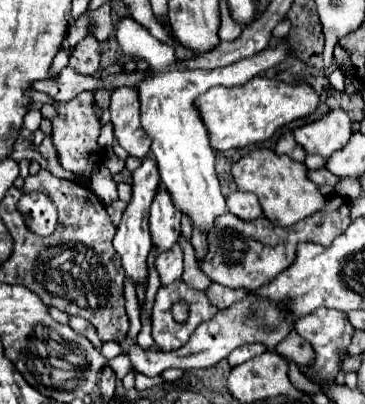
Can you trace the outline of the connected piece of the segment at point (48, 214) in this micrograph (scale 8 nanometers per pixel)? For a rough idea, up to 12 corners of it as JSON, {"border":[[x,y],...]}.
{"border":[[42,192],[24,194],[18,210],[34,234],[56,228],[56,208]]}

